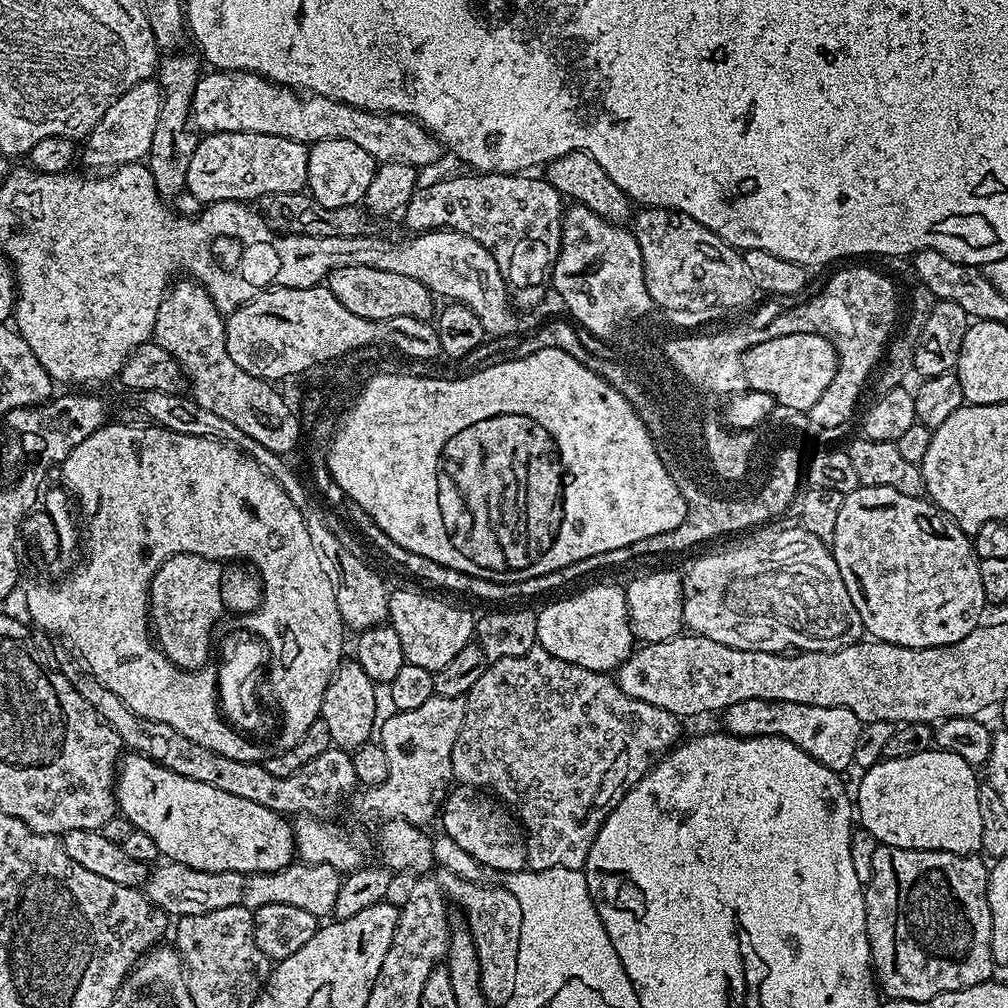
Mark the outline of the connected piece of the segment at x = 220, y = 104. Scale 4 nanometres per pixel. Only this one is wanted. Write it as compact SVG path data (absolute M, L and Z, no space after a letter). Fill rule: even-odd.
M205 71L194 90L190 123L200 134L274 134L274 138L290 138L305 146L342 138L362 146L366 154L376 159L377 165L402 162L417 170L434 163L442 153L440 141L411 116L367 112L325 96L301 95L257 72Z

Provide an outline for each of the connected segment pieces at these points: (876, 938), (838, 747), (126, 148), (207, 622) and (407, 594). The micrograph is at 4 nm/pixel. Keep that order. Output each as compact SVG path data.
M880 844L874 850L873 876L864 889L864 904L874 976L885 997L926 1002L938 994L961 992L993 979L988 901L990 868L980 858L976 854L959 856L934 850L892 848L889 844Z
M750 698L724 709L722 719L723 731L732 736L777 736L789 740L810 754L810 758L822 762L837 774L843 773L843 768L853 767L855 747L862 727L861 720L842 706L806 706L802 702L778 702L762 698Z
M153 79L141 80L134 87L125 89L121 96L111 104L110 109L88 133L86 146L81 149L80 160L94 172L108 172L113 168L143 161L149 152L154 138L161 109L161 90Z
M201 554L172 555L155 572L149 588L149 617L160 650L172 664L188 671L203 669L210 654L212 632L224 604L221 598L221 565Z
M400 588L388 597L387 623L398 634L402 642L404 659L414 666L422 666L432 673L447 666L467 644L473 643L476 620L464 608L455 608L436 596L427 596L424 592L415 592L412 588Z

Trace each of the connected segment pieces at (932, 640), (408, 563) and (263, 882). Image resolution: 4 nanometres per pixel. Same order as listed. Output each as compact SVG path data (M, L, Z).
M859 486L852 493L845 495L841 509L838 512L837 525L834 527L834 538L830 545L832 557L838 562L838 570L842 574L842 582L846 582L846 590L850 594L850 602L858 610L864 623L865 633L869 637L886 644L897 644L907 648L937 648L954 642L962 642L966 634L981 627L980 615L984 612L986 597L982 586L980 563L976 561L976 550L969 533L956 525L956 521L948 519L935 504L919 496L898 494L890 486Z
M320 458L320 460L316 460L312 464L312 480L316 483L316 488L318 491L324 495L324 500L329 504L330 507L333 508L334 511L337 512L338 515L341 516L342 519L345 520L348 524L353 524L354 527L357 528L358 531L361 532L362 535L365 536L366 539L369 540L370 543L373 544L374 547L377 548L378 551L381 552L384 556L389 556L390 559L393 560L394 563L397 564L400 568L405 568L406 571L409 572L412 576L417 576L420 580L425 580L428 584L433 584L436 588L445 588L448 592L461 592L464 596L473 596L476 600L516 600L512 602L530 602L526 600L532 600L535 596L548 596L551 597L553 594L563 593L565 590L571 589L573 586L571 584L576 584L579 580L584 580L587 576L596 576L600 578L604 578L607 572L616 572L619 573L621 569L624 568L624 565L620 563L620 556L606 556L604 554L600 554L600 560L591 560L590 558L586 558L582 562L580 562L580 568L571 568L571 566L566 566L562 570L554 570L550 574L546 574L545 576L539 576L538 578L526 578L522 582L514 582L513 584L503 584L502 582L490 582L489 580L483 580L482 578L478 578L474 574L462 574L462 570L454 570L453 568L448 568L442 562L434 562L434 558L422 558L422 554L414 554L410 550L406 550L406 546L398 546L398 542L394 542L394 538L390 538L390 534L386 534L386 530L382 530L382 526L378 526L378 522L374 522L374 518L370 518L370 514L366 514L366 510L362 510L362 506L358 506L358 502L354 502L354 498L350 498L347 494L342 490L342 486L338 486L338 482L334 482L334 478L330 474L330 470L328 469L328 461L327 459Z
M172 861L159 863L156 867L151 869L145 880L145 896L149 903L174 918L210 913L229 906L242 906L256 911L275 903L301 907L318 918L326 918L331 915L337 901L342 879L341 873L329 864L303 862L293 862L280 871L272 872L198 871Z

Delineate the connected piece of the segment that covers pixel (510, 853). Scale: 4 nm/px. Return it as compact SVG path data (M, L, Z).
M456 786L444 797L442 820L443 816L448 824L464 824L464 848L485 869L497 868L505 874L525 871L528 862L524 849L526 840L515 815L503 803L497 802L479 788Z

